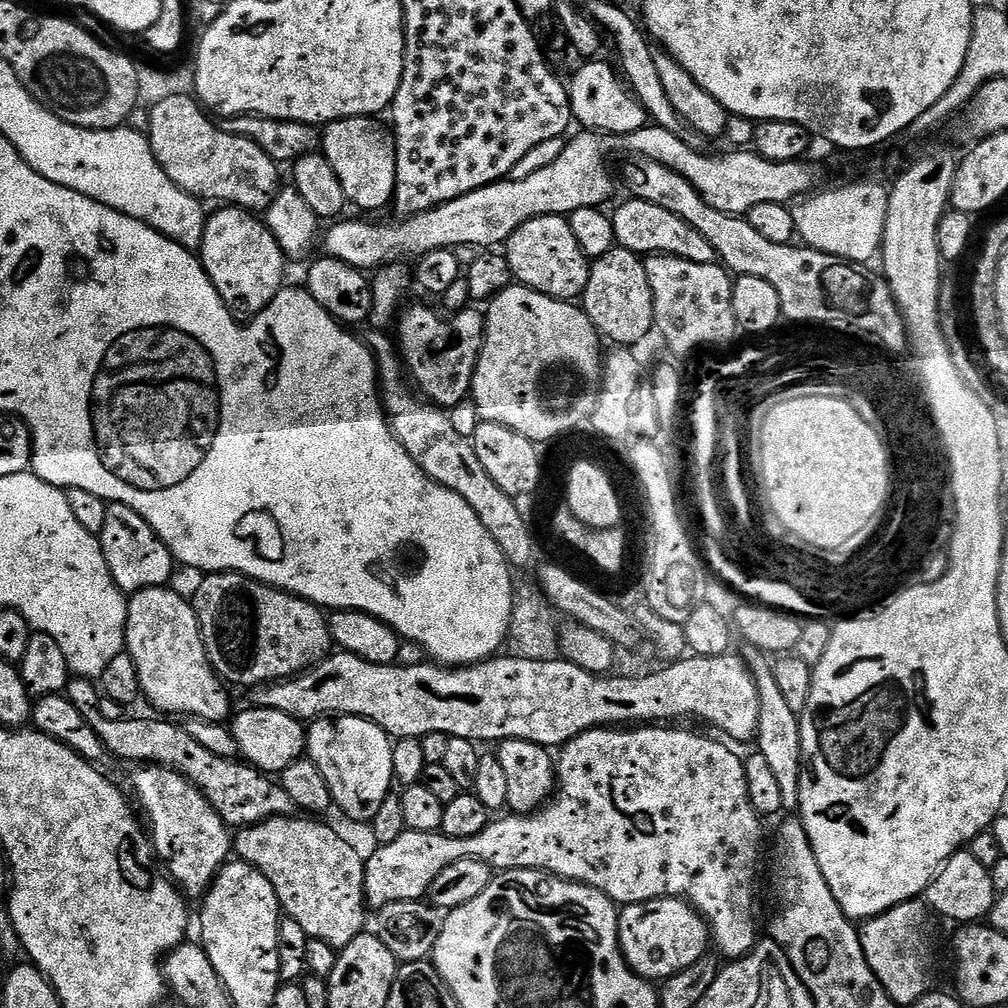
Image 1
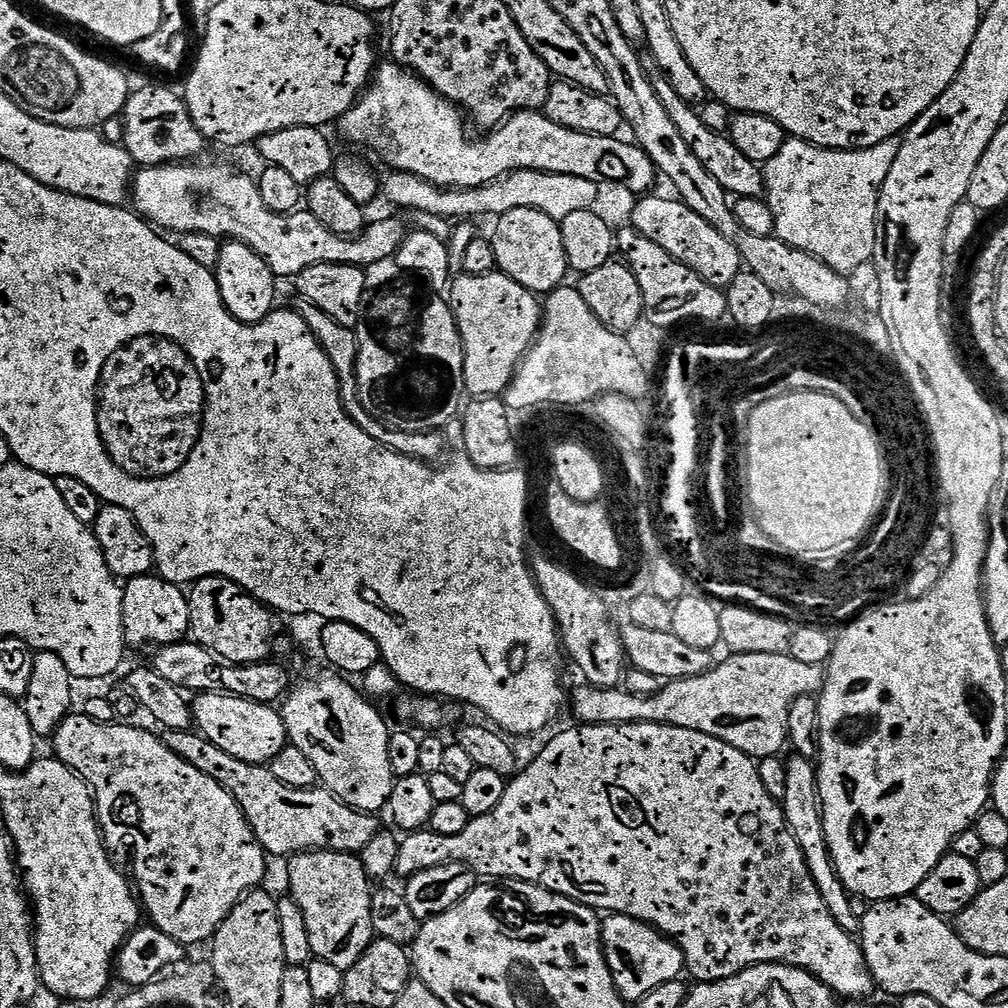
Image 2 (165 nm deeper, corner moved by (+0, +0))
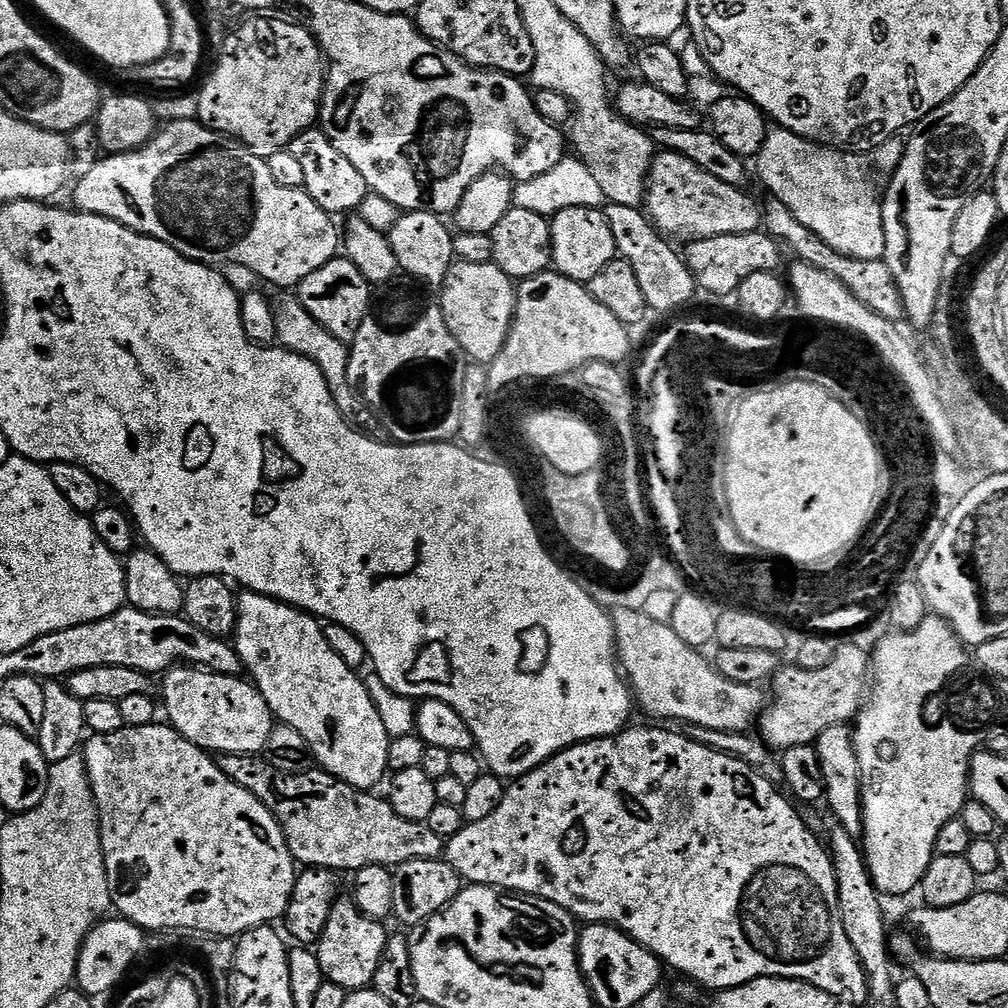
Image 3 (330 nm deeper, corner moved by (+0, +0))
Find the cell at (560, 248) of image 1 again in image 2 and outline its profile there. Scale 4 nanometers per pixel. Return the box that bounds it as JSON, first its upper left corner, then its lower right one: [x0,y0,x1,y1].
[492,208,570,294]

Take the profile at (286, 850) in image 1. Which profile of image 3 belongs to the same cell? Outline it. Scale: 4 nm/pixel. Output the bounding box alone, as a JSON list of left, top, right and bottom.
[314,898,389,990]

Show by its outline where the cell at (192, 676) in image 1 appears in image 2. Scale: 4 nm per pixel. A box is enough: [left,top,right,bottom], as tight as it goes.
[123,574,192,650]

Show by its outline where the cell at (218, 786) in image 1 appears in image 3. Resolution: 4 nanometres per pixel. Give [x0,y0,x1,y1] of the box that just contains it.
[215,752,446,874]

